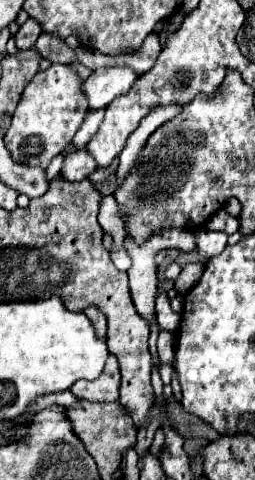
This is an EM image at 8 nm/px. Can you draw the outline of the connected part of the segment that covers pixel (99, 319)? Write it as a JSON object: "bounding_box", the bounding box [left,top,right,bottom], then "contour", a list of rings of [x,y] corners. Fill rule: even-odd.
{"bounding_box":[84,305,106,337],"contour":[[[90,305],[88,309],[84,309],[84,313],[92,319],[92,323],[94,323],[94,327],[96,327],[96,333],[98,333],[100,337],[104,337],[104,335],[106,335],[106,315],[104,315],[96,305]]]}

